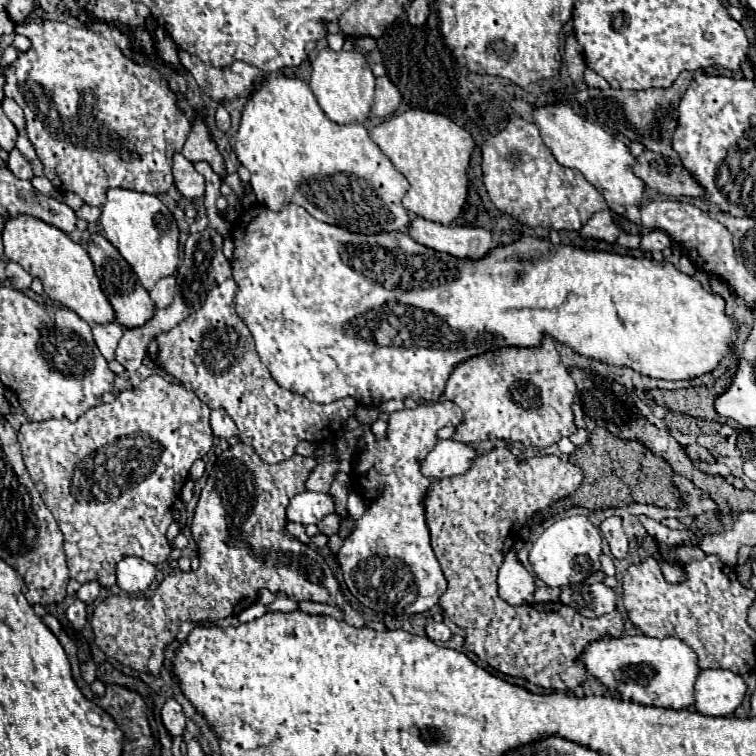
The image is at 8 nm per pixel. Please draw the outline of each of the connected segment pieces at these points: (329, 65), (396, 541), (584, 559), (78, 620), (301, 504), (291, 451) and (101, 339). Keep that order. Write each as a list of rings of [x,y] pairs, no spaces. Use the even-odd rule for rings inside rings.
[[[323,49],[319,51],[317,59],[313,61],[311,81],[309,87],[317,97],[323,113],[343,125],[343,123],[363,123],[369,117],[373,105],[373,91],[375,91],[375,77],[371,73],[369,63],[359,51],[333,51]]]
[[[435,401],[435,403],[421,403],[415,409],[401,409],[389,415],[389,429],[385,439],[375,439],[371,431],[363,433],[363,439],[367,447],[359,453],[355,461],[355,469],[351,473],[351,479],[355,487],[363,491],[363,497],[367,497],[369,509],[361,519],[355,521],[353,533],[343,541],[337,561],[343,569],[343,579],[349,587],[349,591],[369,609],[381,611],[391,617],[401,615],[413,615],[429,611],[433,605],[437,605],[439,597],[447,589],[447,581],[443,577],[443,571],[439,567],[439,561],[431,549],[429,543],[429,529],[425,523],[425,507],[423,497],[431,481],[421,475],[419,463],[427,457],[427,453],[437,443],[437,431],[441,427],[457,427],[463,421],[461,409],[453,401]]]
[[[575,515],[553,523],[531,547],[529,563],[535,575],[549,587],[563,587],[569,583],[581,583],[595,571],[599,571],[601,533],[585,515]]]
[[[77,599],[77,601],[67,609],[67,619],[75,629],[83,629],[83,627],[85,627],[85,623],[87,623],[85,603]]]
[[[305,491],[293,497],[287,507],[287,519],[303,525],[319,523],[325,515],[335,511],[335,499],[329,493],[313,493]]]
[[[229,277],[225,283],[217,285],[215,289],[209,291],[203,307],[195,311],[191,317],[181,321],[177,327],[173,327],[167,333],[161,333],[157,337],[159,343],[159,367],[167,373],[171,373],[175,379],[181,381],[181,385],[189,391],[193,391],[203,403],[207,403],[211,409],[223,407],[231,419],[235,421],[239,429],[239,439],[253,447],[255,453],[269,465],[281,463],[285,459],[291,459],[295,455],[295,447],[301,441],[311,441],[311,443],[321,443],[323,439],[331,437],[333,433],[343,428],[343,425],[355,413],[357,401],[353,397],[345,397],[327,405],[313,403],[305,395],[297,395],[293,391],[287,391],[277,385],[277,381],[271,377],[269,369],[261,363],[255,343],[251,337],[251,331],[243,323],[243,319],[235,311],[235,293],[237,293],[237,283],[233,277]]]
[[[109,323],[109,325],[95,325],[93,327],[93,337],[95,337],[95,343],[99,347],[99,351],[103,353],[103,357],[107,361],[113,361],[115,359],[115,349],[117,349],[117,343],[123,335],[123,329],[117,325],[117,323]]]

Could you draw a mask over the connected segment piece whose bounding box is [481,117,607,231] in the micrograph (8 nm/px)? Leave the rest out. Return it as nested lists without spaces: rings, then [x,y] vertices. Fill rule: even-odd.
[[[513,117],[509,125],[501,133],[489,137],[481,149],[483,183],[489,199],[499,211],[509,213],[527,227],[579,231],[593,213],[607,209],[603,195],[587,183],[577,169],[567,169],[555,161],[535,123]]]

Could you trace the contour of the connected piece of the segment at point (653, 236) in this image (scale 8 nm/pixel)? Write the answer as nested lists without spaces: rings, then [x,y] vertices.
[[[649,231],[647,235],[641,237],[641,251],[653,253],[653,251],[663,251],[667,247],[671,247],[671,239],[663,231]]]

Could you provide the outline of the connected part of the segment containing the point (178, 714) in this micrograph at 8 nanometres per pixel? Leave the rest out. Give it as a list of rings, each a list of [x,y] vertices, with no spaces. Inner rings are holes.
[[[167,699],[165,701],[163,711],[161,711],[161,717],[163,717],[163,723],[165,723],[167,731],[173,737],[183,735],[183,731],[185,731],[185,715],[183,715],[181,705],[175,699]]]

